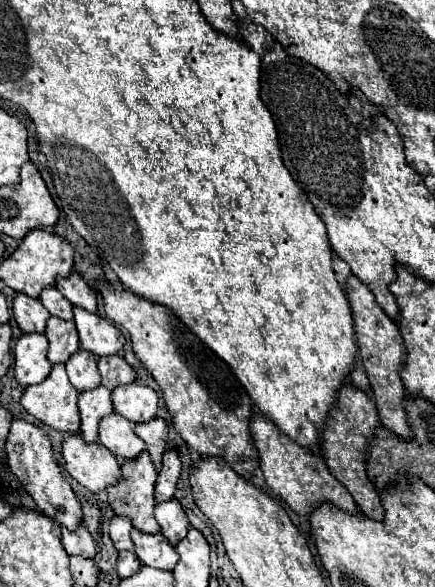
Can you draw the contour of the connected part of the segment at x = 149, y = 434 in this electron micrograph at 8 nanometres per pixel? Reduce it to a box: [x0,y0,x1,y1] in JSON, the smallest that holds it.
[134,419,168,469]

